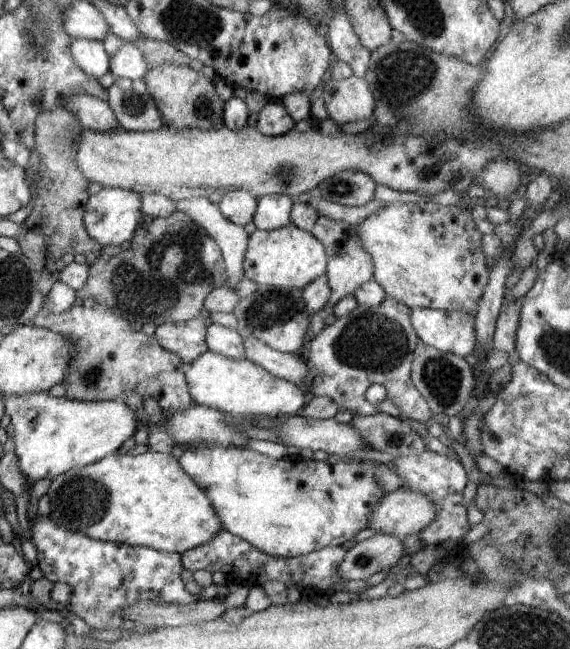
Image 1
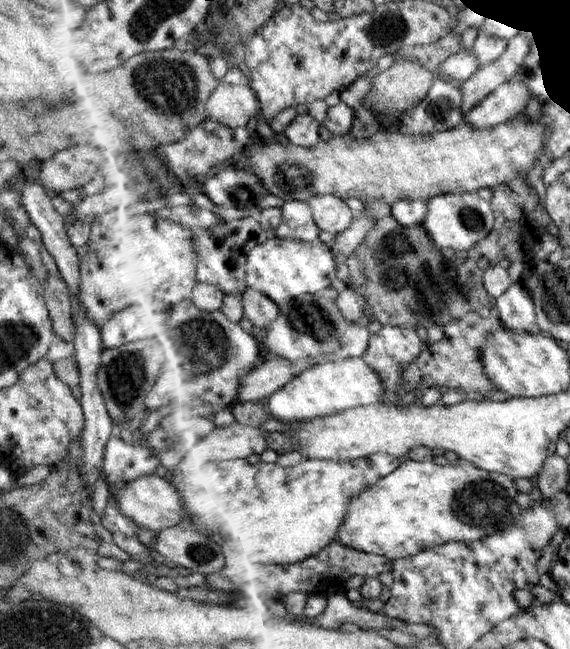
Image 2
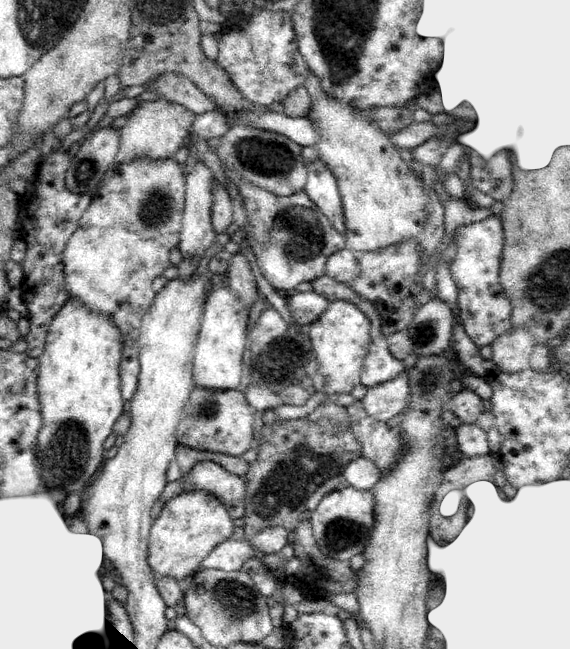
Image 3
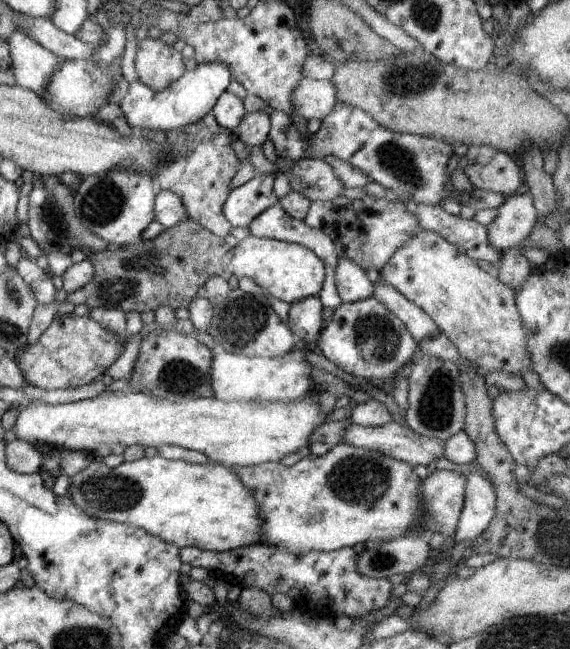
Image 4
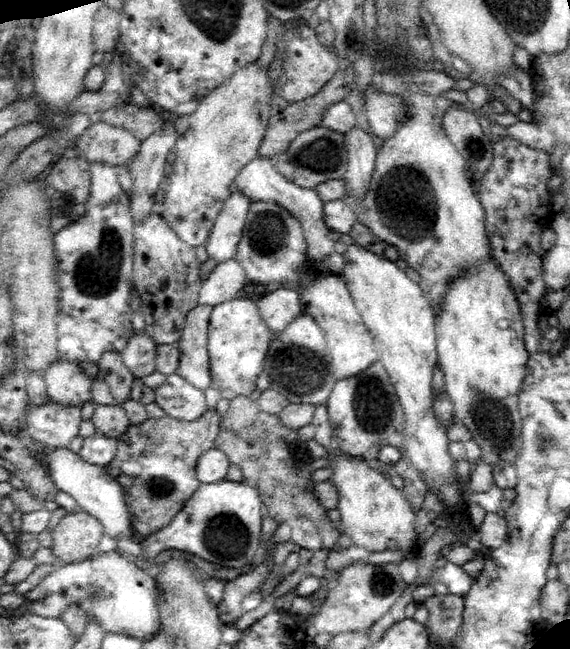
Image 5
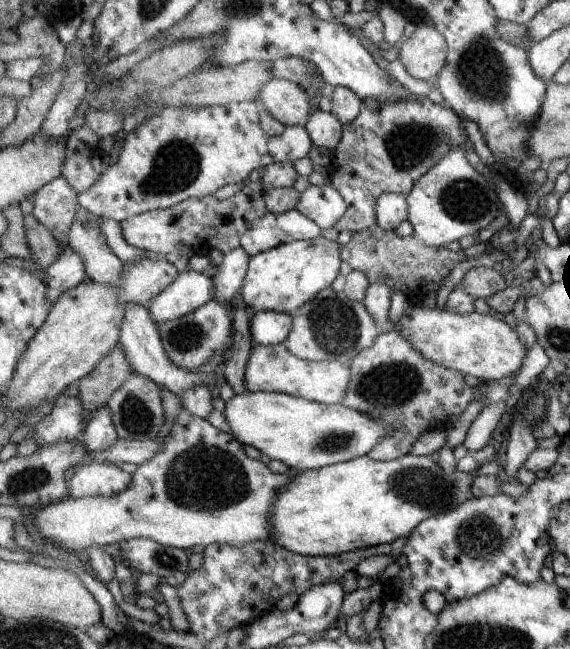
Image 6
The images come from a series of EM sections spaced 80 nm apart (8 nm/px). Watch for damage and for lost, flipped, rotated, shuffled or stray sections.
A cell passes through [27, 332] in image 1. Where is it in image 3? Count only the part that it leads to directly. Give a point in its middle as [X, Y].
[187, 527]

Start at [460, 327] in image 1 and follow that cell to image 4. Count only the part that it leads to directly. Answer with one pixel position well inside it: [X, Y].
[421, 326]

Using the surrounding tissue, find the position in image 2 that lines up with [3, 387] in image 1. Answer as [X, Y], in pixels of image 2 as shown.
[568, 394]

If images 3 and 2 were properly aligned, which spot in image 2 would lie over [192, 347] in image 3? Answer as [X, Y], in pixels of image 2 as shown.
[335, 413]

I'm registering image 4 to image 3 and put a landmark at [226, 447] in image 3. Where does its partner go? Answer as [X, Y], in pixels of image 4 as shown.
[151, 344]

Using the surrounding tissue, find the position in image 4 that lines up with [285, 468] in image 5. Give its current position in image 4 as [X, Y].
[149, 279]

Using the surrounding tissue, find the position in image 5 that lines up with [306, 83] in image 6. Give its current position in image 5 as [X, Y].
[63, 422]

